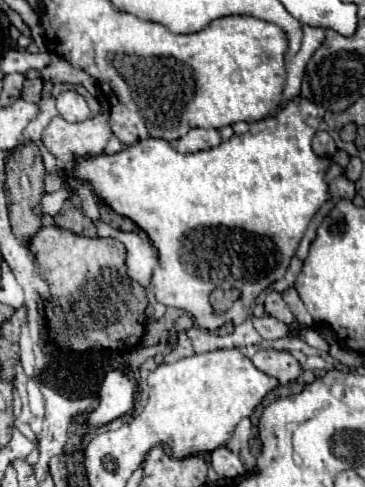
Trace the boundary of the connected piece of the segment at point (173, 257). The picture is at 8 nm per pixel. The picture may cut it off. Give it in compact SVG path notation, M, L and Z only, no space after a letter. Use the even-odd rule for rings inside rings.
M294 97L280 113L268 117L268 121L264 119L260 123L252 123L248 133L232 135L228 141L220 143L214 149L182 155L174 151L166 139L144 139L114 155L100 153L94 157L76 157L74 165L68 171L62 171L62 183L70 193L70 201L74 201L76 193L70 187L68 177L88 181L100 201L112 207L118 215L132 219L142 231L148 233L150 241L158 249L160 261L160 267L154 271L150 285L150 291L156 295L156 301L164 303L166 307L190 311L196 323L208 331L214 331L230 321L234 325L240 325L250 317L250 305L254 303L254 299L270 283L284 277L310 219L328 199L328 185L324 181L324 173L330 165L330 159L314 155L310 147L310 141L322 117L322 107L316 107L308 99ZM186 233L190 261L188 267L196 267L194 271L186 271L184 255L178 253L184 251ZM194 287L210 287L210 291L214 287L238 287L242 291L242 297L226 313L216 313L210 305L208 295L202 295L202 301L196 301Z

